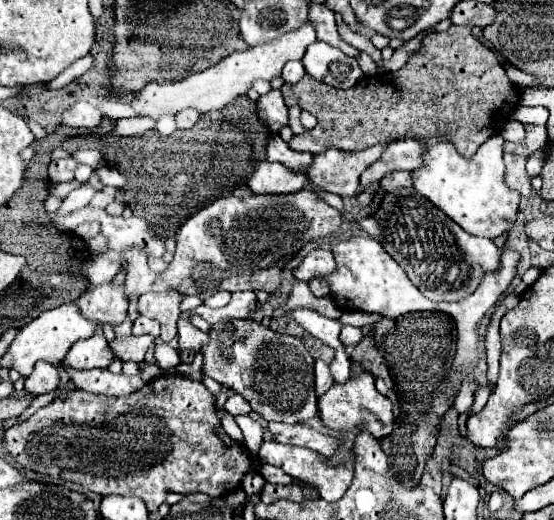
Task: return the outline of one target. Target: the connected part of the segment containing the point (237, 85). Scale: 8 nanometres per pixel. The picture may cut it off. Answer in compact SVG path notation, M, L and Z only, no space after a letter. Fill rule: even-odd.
M305 21L297 31L293 33L285 33L279 39L273 39L265 45L259 47L251 47L247 51L235 51L229 57L221 59L217 65L201 71L201 73L193 73L189 77L185 77L183 81L175 81L175 83L149 83L145 85L141 91L133 93L133 101L131 107L135 109L135 113L139 117L151 117L151 119L159 119L161 115L177 115L183 109L195 109L199 113L209 113L215 109L223 109L227 105L231 105L237 97L245 95L253 81L263 79L263 81L273 81L275 77L281 75L281 69L287 61L291 59L301 59L305 49L317 41L315 29L309 21Z

